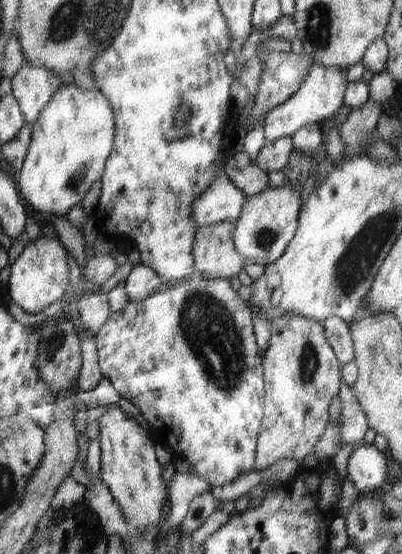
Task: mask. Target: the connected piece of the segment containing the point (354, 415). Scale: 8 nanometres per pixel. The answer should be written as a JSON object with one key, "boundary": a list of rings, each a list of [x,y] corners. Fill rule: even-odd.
{"boundary":[[[341,376],[341,389],[338,397],[343,409],[341,414],[342,438],[344,443],[352,445],[353,448],[363,445],[365,433],[369,431],[370,425],[367,414],[361,406],[352,385],[349,385]]]}

